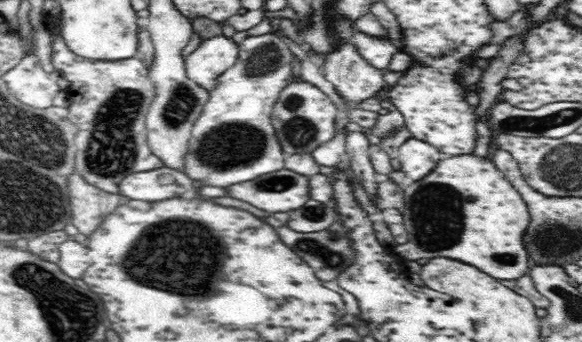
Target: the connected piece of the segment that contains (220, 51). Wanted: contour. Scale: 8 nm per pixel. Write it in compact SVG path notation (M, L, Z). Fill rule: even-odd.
M219 35L201 39L201 44L185 56L187 77L210 91L216 78L235 66L239 58L239 43Z

